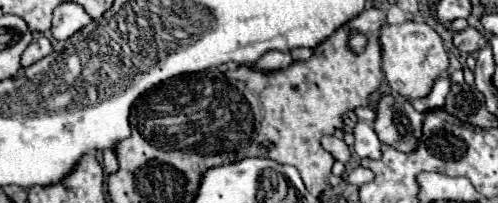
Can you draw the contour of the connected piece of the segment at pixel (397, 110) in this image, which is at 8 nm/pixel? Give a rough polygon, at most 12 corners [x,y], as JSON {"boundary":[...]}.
{"boundary":[[382,94],[374,130],[404,154],[418,148],[424,114]]}

